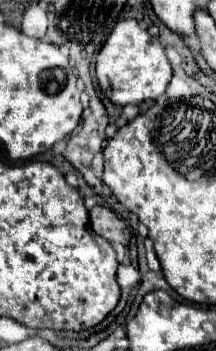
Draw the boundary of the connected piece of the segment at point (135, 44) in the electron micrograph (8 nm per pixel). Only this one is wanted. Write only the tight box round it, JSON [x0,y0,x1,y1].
[95,18,173,106]

